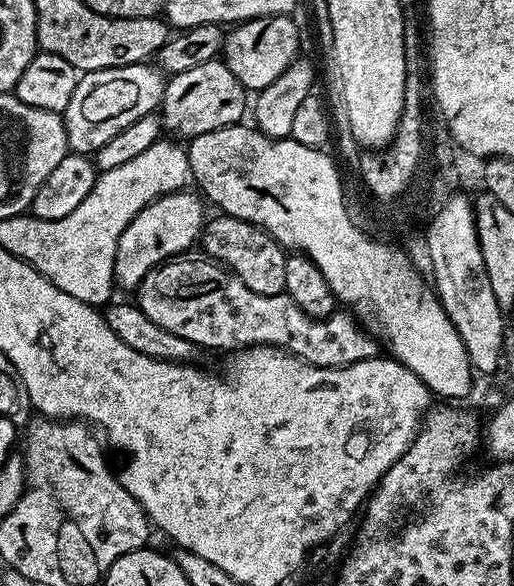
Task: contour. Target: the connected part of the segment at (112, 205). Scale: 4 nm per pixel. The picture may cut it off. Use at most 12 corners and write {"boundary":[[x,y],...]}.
{"boundary":[[156,142],[100,171],[63,220],[41,220],[41,267],[98,308],[147,204],[193,182],[188,149]]}

